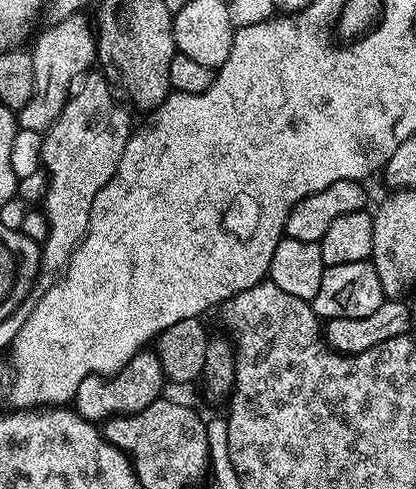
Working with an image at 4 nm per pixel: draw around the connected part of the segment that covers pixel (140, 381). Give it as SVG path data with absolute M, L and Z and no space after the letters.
M141 349L136 356L115 375L91 375L78 385L78 393L74 400L74 410L84 419L103 421L114 415L133 415L146 405L153 403L155 399L165 394L166 380L164 367L160 364L160 358L155 350Z

